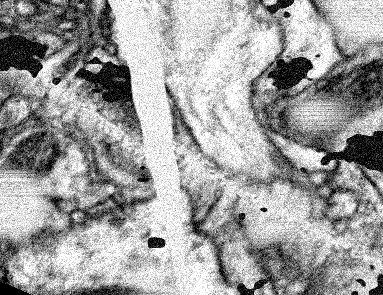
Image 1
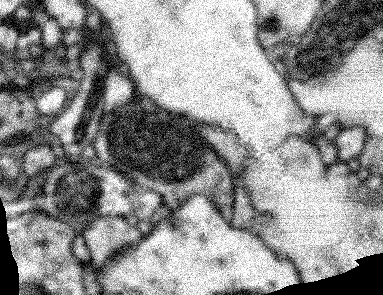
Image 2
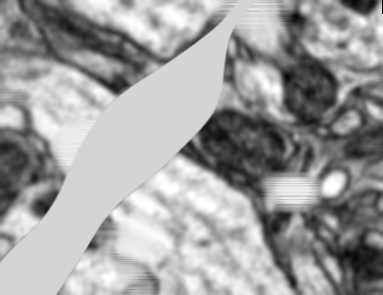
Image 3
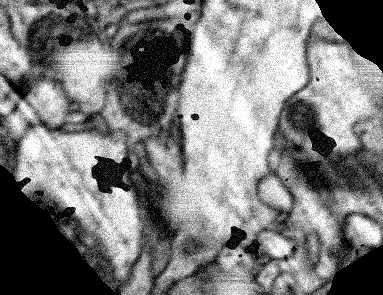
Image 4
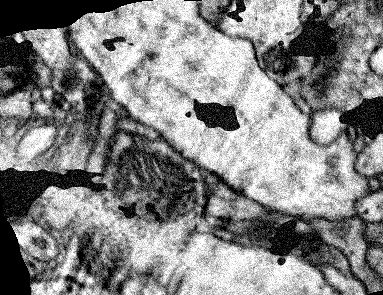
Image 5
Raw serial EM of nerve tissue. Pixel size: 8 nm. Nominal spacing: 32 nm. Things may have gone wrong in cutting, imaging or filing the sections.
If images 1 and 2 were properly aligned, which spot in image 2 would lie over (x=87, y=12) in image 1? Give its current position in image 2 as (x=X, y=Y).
(x=88, y=40)

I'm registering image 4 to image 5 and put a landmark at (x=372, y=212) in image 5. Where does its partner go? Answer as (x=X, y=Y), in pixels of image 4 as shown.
(x=229, y=260)

